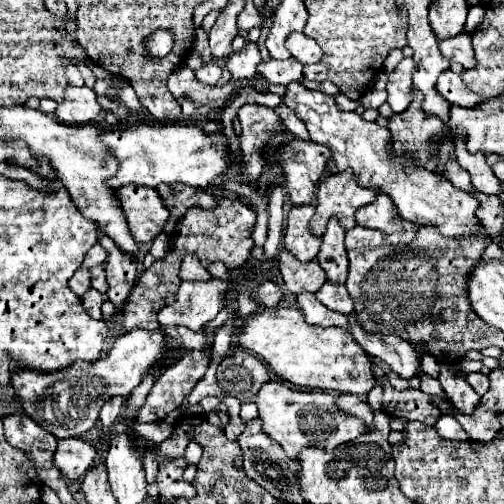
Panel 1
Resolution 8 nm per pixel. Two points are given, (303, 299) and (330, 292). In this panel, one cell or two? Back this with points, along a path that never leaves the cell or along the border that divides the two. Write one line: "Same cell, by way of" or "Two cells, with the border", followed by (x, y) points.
Two cells, with the border (314, 293), (314, 296), (320, 302), (322, 302), (324, 306), (327, 306), (330, 310), (334, 310), (334, 312), (347, 315)

